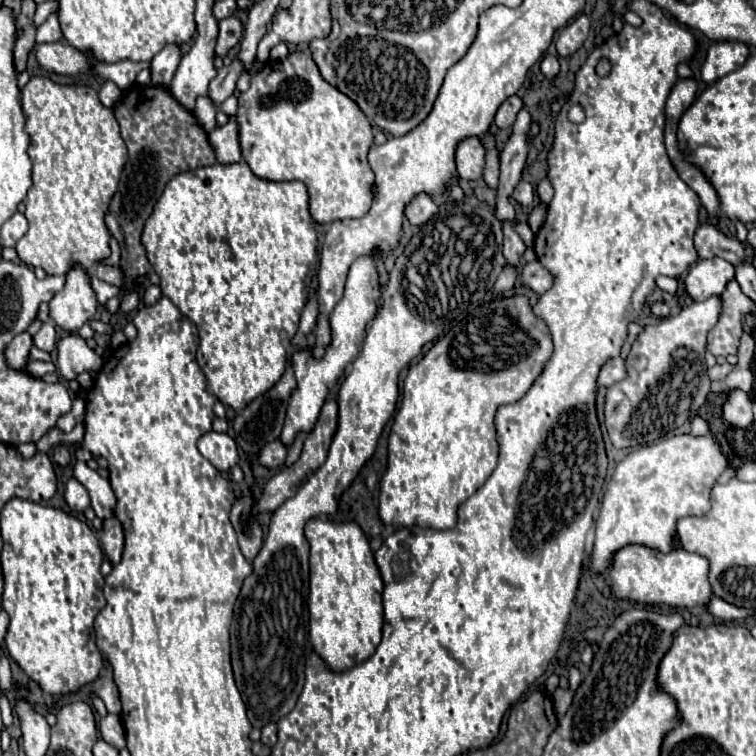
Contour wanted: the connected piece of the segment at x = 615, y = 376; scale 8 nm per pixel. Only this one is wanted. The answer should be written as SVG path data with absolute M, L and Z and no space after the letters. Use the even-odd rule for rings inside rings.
M613 357L605 363L605 367L599 373L599 387L609 387L621 379L627 377L627 367L625 367L625 359L621 357Z

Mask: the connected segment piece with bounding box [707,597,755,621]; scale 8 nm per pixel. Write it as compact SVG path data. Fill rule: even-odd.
M713 597L709 603L707 603L707 609L723 619L723 621L741 621L741 619L749 619L749 617L755 617L755 611L753 609L743 609L743 607L735 607L727 601L723 601L721 597Z

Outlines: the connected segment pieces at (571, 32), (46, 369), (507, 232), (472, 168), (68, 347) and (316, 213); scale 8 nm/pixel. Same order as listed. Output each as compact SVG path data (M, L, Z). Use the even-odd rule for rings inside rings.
M579 15L573 23L563 27L559 33L559 37L557 37L559 55L563 55L563 57L573 55L583 45L583 41L587 39L587 33L589 33L589 17Z
M30 361L26 369L33 376L42 378L45 374L54 373L56 366L53 362Z
M503 225L503 255L505 255L505 265L509 267L521 267L521 257L527 249L527 245L523 243L523 239L513 231L511 225Z
M465 137L459 141L455 151L457 175L467 181L475 181L483 175L485 165L485 149L477 137Z
M67 333L57 343L57 351L59 351L57 367L67 381L75 379L83 371L99 371L103 367L103 357L89 349L87 343L75 333Z
M293 51L289 53L287 59L283 61L269 61L265 63L253 77L251 77L251 85L245 93L239 95L239 107L237 107L237 127L239 127L239 145L241 145L241 155L243 155L243 161L251 167L251 171L261 177L261 179L267 179L267 181L303 181L307 185L307 191L309 191L309 213L311 217L317 221L317 223L333 223L337 219L359 219L363 217L369 207L371 207L371 201L373 201L373 181L375 181L375 175L367 163L367 151L369 147L373 145L373 127L371 123L367 121L367 117L363 115L363 111L357 107L355 101L351 101L347 95L343 95L337 87L329 85L321 75L319 75L319 69L315 65L315 61L311 59L309 53L303 53L303 51Z

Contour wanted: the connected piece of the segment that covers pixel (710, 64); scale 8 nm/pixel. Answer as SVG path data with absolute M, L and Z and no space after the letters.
M719 41L711 45L707 51L707 57L701 69L701 79L709 85L715 79L721 79L723 75L739 69L747 57L749 57L749 49L745 43Z

